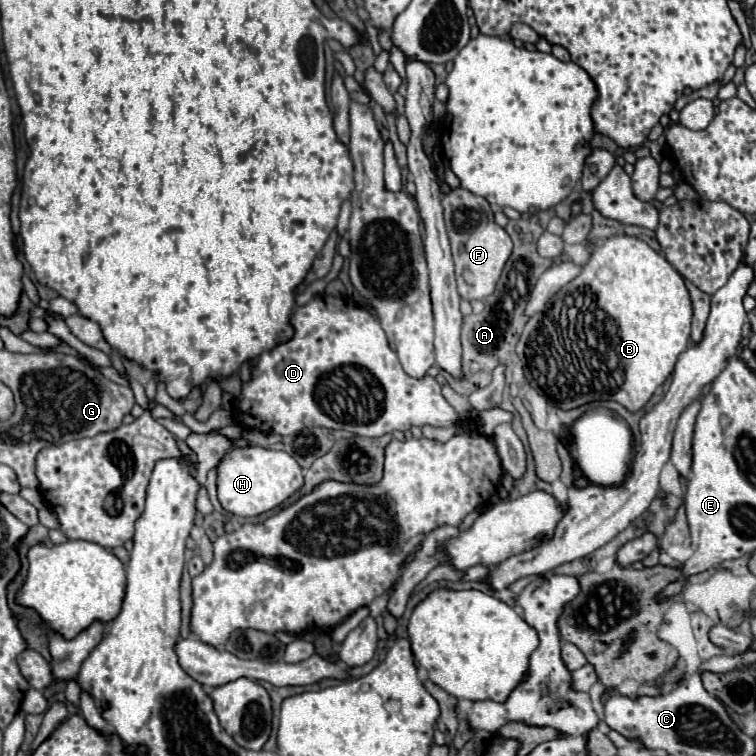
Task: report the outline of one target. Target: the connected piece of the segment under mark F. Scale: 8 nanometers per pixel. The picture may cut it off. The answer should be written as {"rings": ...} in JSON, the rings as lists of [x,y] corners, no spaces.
{"rings":[[[462,187],[448,191],[442,197],[442,207],[444,207],[450,245],[452,245],[460,297],[466,301],[474,301],[492,295],[498,277],[502,273],[502,267],[512,253],[512,241],[508,233],[494,223],[494,215],[488,201]]]}

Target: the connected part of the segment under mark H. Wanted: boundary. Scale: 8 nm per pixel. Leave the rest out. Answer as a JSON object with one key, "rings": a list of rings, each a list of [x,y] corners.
{"rings":[[[258,445],[244,447],[244,449],[230,449],[220,459],[216,471],[218,471],[216,489],[218,489],[220,505],[226,511],[240,517],[254,517],[278,507],[292,493],[296,493],[304,483],[302,469],[292,455],[284,451],[264,449]]]}

